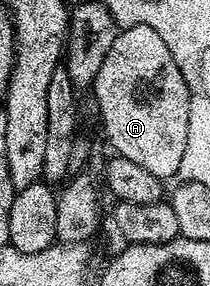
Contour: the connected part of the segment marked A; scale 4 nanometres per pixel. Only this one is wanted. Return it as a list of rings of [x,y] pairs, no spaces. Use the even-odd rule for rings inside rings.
[[[134,25],[119,32],[96,74],[93,93],[113,152],[132,159],[152,175],[177,178],[184,147],[188,147],[190,92],[172,51],[168,51],[168,43],[152,27]]]

